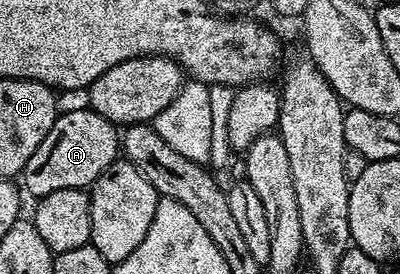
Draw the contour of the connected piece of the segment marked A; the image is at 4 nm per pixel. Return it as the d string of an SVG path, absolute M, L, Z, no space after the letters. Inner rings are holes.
M91 109L58 113L55 124L51 124L51 132L47 132L43 144L31 152L31 160L27 160L19 178L25 181L24 193L34 194L34 199L40 200L51 192L92 187L98 176L118 158L119 130L114 123Z

